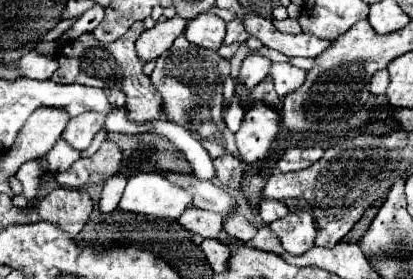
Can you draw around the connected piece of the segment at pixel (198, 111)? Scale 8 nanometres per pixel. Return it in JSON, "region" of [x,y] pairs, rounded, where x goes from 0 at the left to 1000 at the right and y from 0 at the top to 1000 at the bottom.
{"region":[[[441,125],[421,147],[421,161],[392,204],[378,211],[378,240],[363,269],[363,283],[397,355],[397,398],[392,398],[397,427],[460,462],[470,477],[470,491],[479,491],[479,505],[489,505],[489,527],[504,541],[504,556],[513,570],[523,570],[542,548],[562,548],[562,563],[586,577],[586,563],[576,556],[576,534],[571,534],[567,484],[552,462],[547,462],[547,477],[552,477],[547,527],[518,484],[523,455],[533,455],[533,441],[538,441],[538,412],[533,412],[538,405],[538,305],[542,305],[547,269],[557,269],[552,219],[533,211],[523,197],[523,183],[479,176],[479,161],[465,161]]]}

